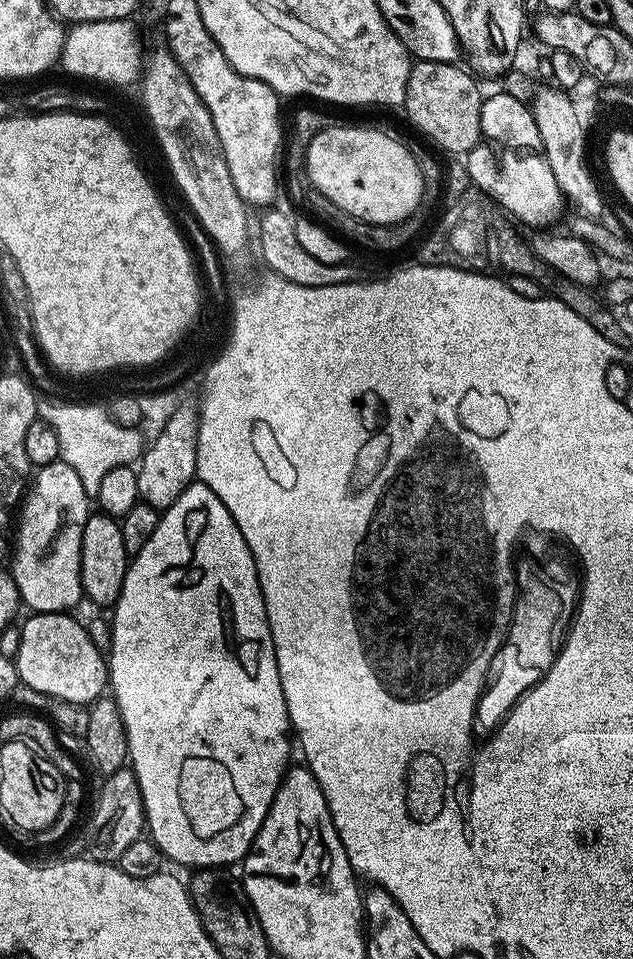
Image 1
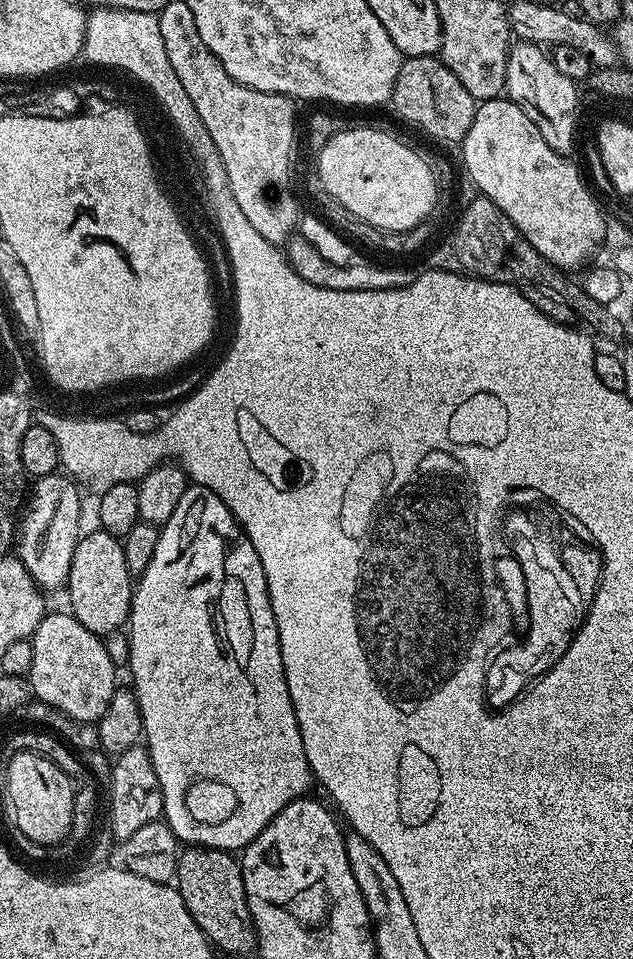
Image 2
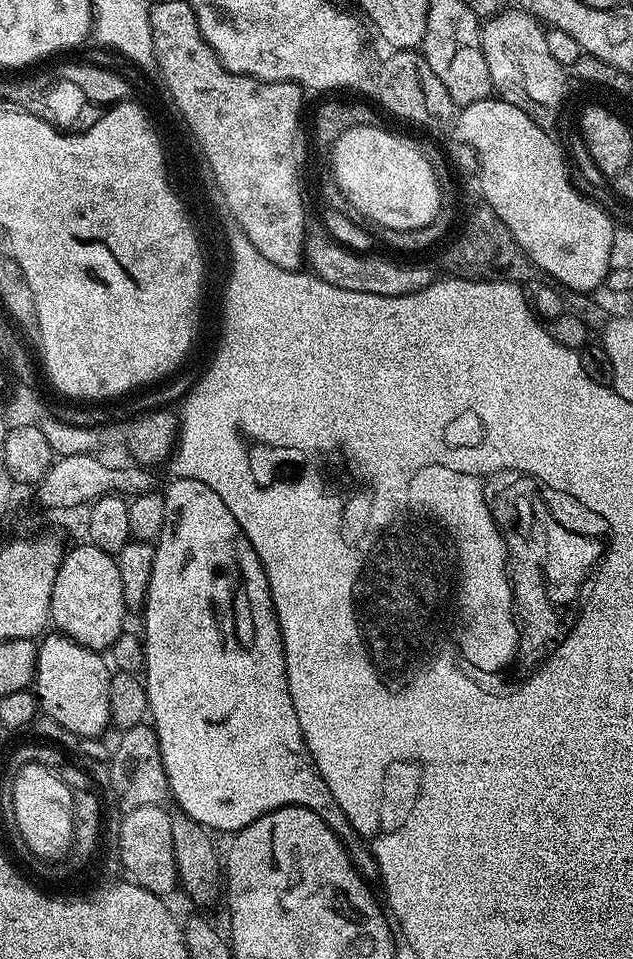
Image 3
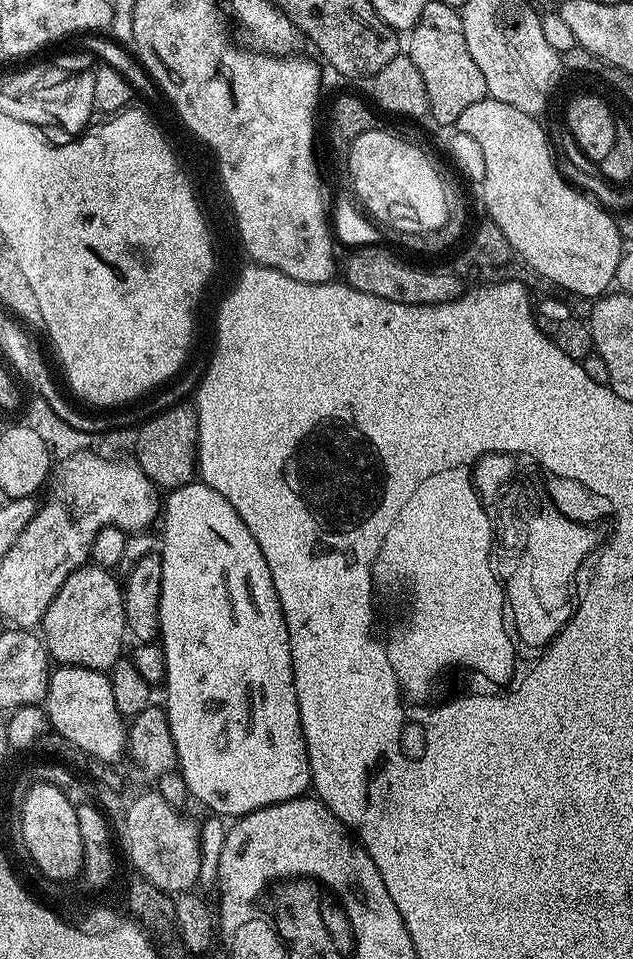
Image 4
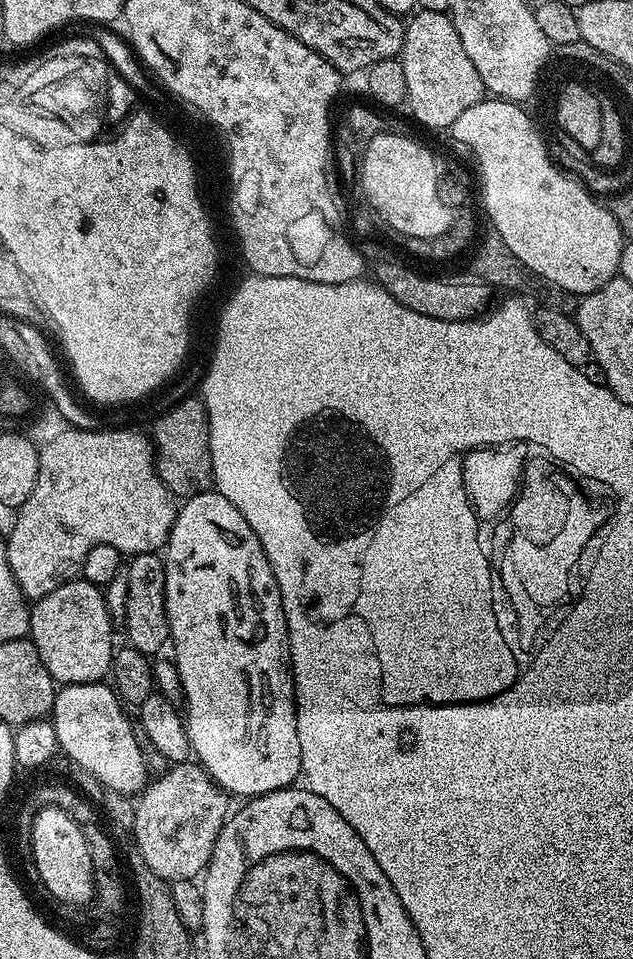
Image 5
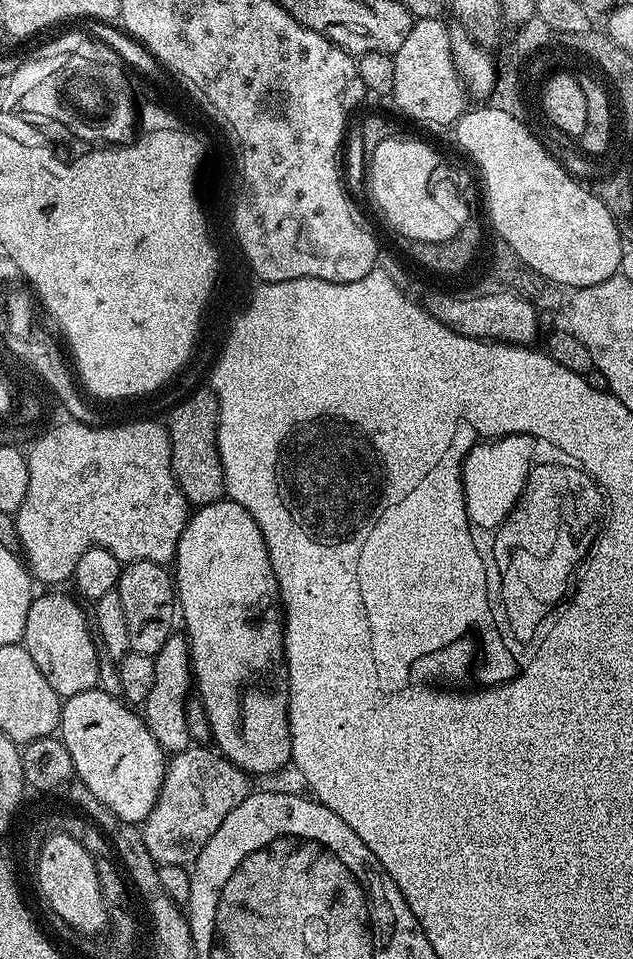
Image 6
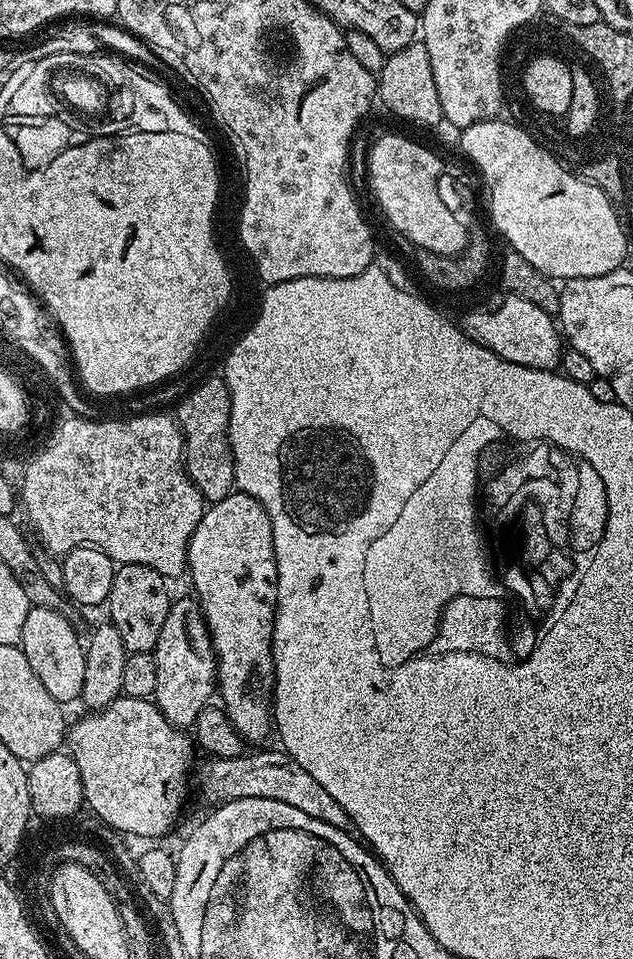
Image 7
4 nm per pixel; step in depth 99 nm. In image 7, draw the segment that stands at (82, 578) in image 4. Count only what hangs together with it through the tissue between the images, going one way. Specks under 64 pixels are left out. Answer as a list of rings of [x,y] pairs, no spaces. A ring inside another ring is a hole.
[[[29,607],[26,622],[22,622],[22,634],[18,646],[26,654],[30,670],[38,674],[38,682],[46,686],[46,691],[61,706],[68,706],[71,700],[79,701],[83,694],[87,654],[75,626],[62,613],[60,608]]]

